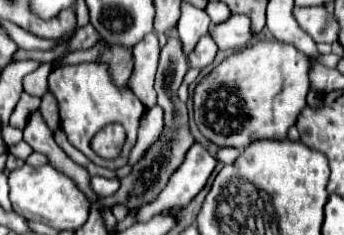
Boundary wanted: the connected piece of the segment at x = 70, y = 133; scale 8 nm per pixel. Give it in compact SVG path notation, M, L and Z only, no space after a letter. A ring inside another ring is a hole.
M77 64L77 66L61 66L55 72L51 72L49 76L49 90L55 94L57 102L59 102L59 116L61 116L61 128L67 134L69 142L81 150L93 164L97 166L105 166L111 170L117 170L121 166L127 164L127 156L129 150L135 144L137 138L137 128L139 128L139 120L145 112L145 106L141 104L141 100L131 92L131 90L119 90L113 82L111 76L107 72L105 64ZM111 122L121 122L125 128L125 144L121 148L121 154L113 160L101 158L91 150L91 138L105 128Z

